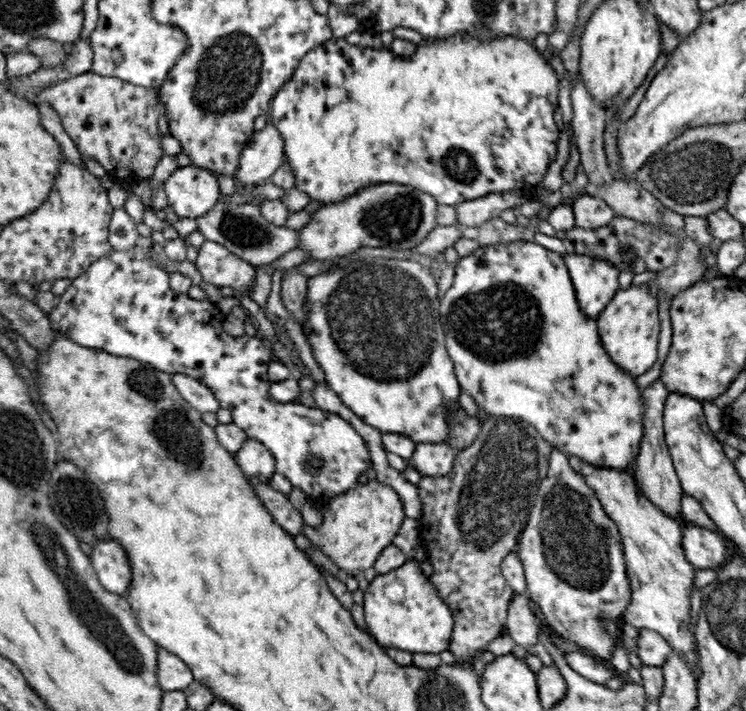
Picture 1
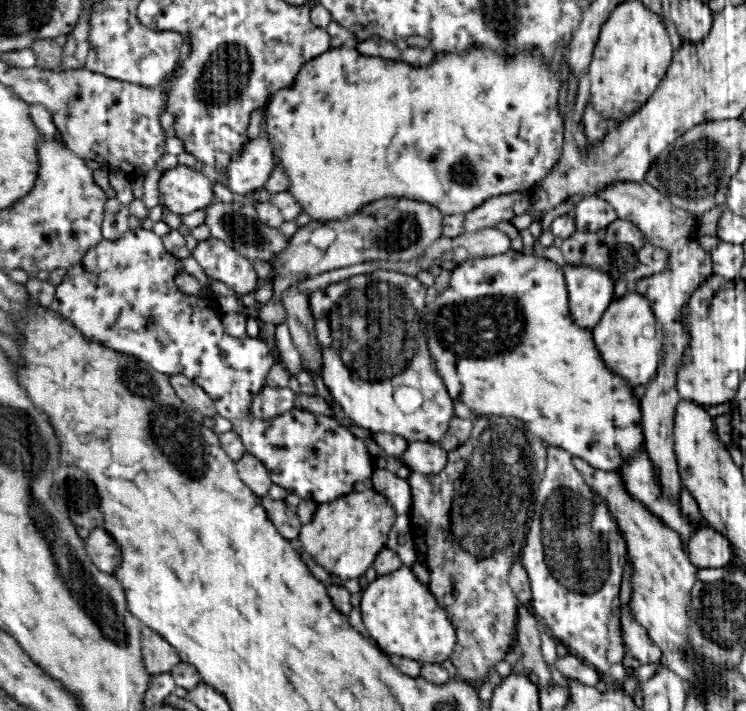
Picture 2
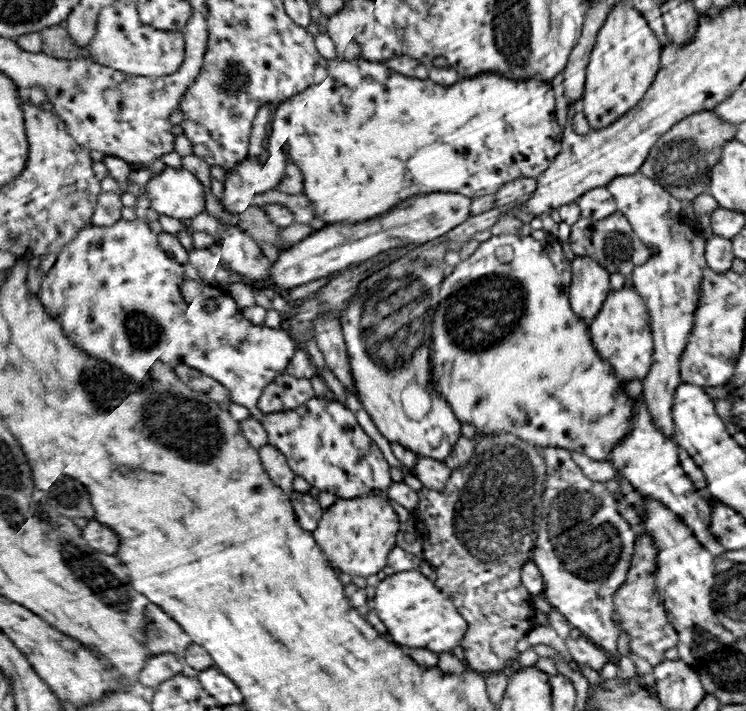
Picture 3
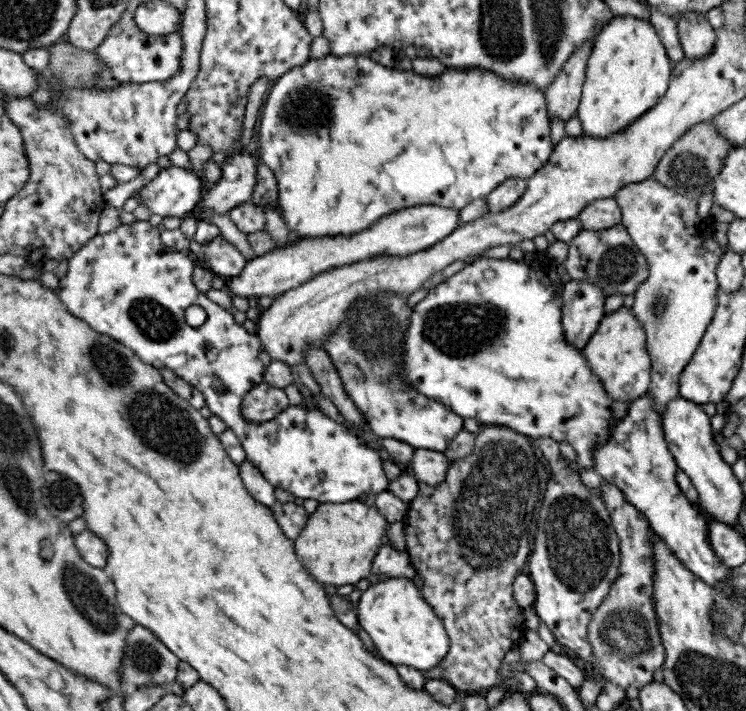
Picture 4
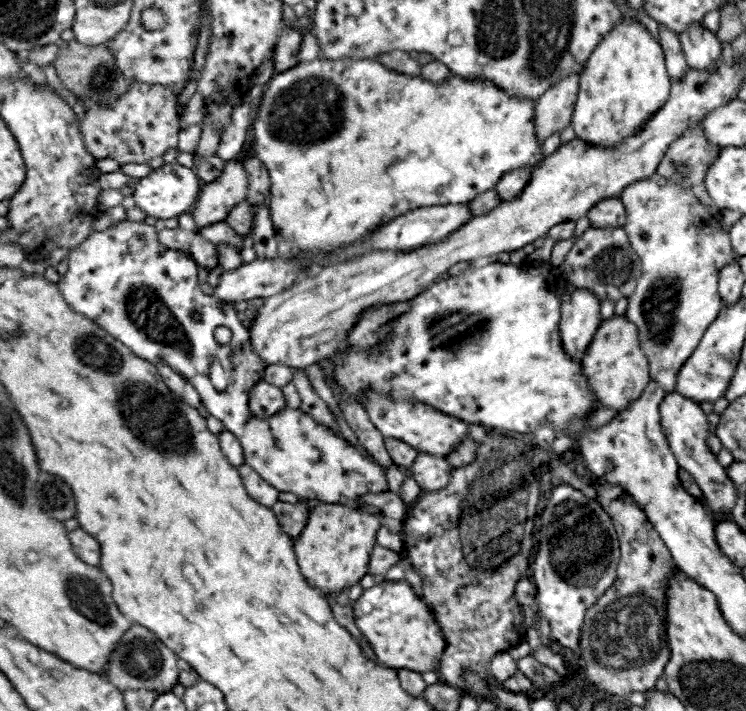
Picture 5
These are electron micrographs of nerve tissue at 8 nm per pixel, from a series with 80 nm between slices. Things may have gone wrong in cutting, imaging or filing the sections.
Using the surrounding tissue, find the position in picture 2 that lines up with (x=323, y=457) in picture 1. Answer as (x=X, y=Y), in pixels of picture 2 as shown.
(x=317, y=463)

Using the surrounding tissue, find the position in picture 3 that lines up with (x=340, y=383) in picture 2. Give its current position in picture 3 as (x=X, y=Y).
(x=358, y=378)

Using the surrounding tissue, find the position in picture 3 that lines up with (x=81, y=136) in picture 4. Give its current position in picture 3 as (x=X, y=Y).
(x=79, y=123)

